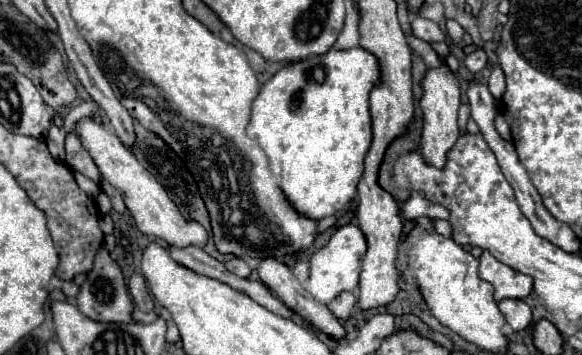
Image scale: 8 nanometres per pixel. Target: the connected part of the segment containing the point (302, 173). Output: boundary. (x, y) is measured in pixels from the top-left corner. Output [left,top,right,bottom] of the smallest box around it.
[246,46,380,220]

